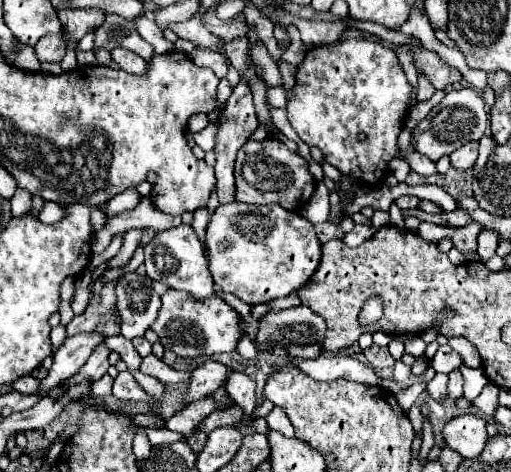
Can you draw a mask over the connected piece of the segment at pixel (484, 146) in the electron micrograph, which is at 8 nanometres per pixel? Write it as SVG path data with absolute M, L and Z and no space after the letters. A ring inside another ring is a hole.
M483 136L479 140L479 158L477 158L477 164L475 164L475 172L479 172L485 166L485 162L489 158L489 154L493 152L493 148L495 148L495 142L493 142L491 136Z

